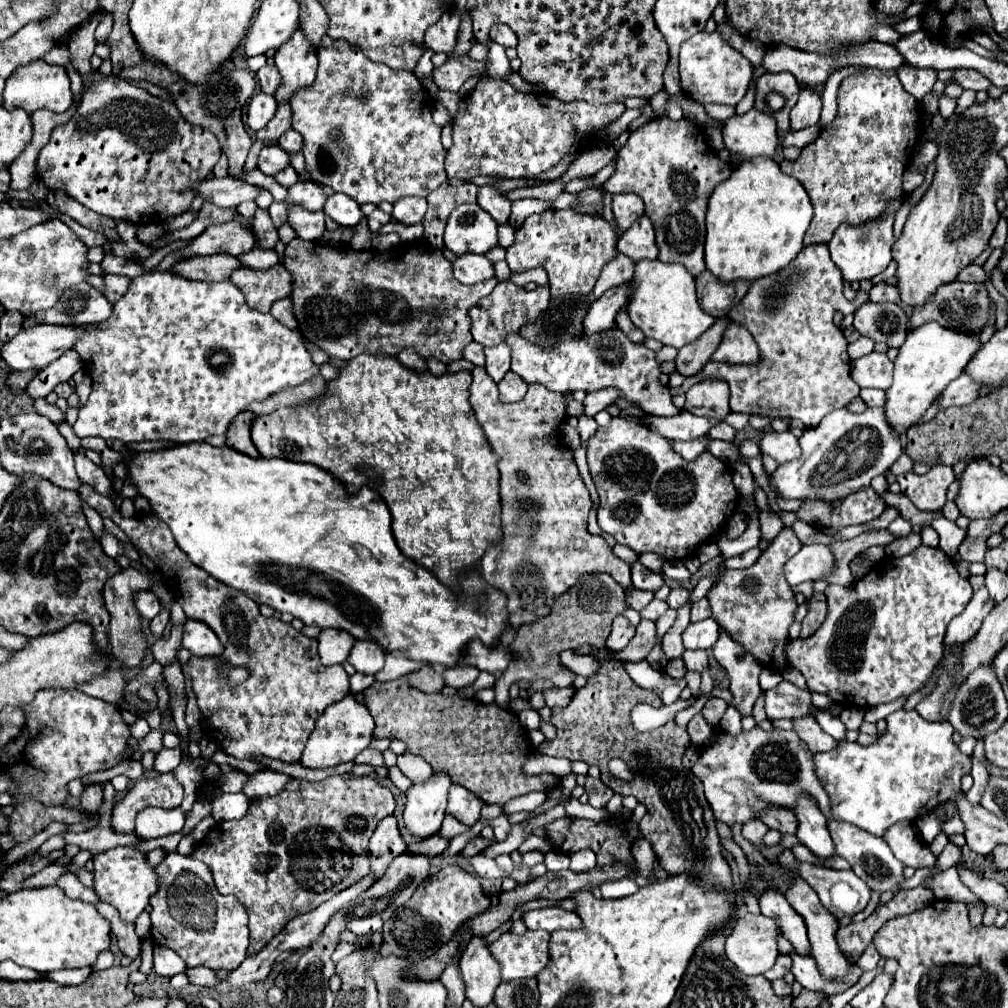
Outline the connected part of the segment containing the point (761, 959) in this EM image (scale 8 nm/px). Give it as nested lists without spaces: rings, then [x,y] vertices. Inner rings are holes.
[[[746,913],[744,917],[738,919],[734,931],[726,939],[726,955],[742,973],[746,973],[746,975],[762,975],[774,965],[776,957],[780,955],[778,953],[778,943],[776,943],[778,935],[780,935],[780,929],[770,917]]]

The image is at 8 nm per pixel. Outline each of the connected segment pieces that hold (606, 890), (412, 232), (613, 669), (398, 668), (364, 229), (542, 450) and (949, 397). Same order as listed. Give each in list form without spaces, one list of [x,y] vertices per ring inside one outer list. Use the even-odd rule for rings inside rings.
[[[624,877],[620,881],[610,881],[600,887],[604,899],[622,899],[628,895],[634,895],[638,891],[638,885],[632,877]]]
[[[389,222],[378,231],[380,235],[388,233],[397,233],[401,242],[414,242],[423,237],[424,227],[422,223],[407,226],[398,222]]]
[[[606,649],[596,651],[596,657],[602,663],[600,669],[588,679],[586,687],[574,693],[566,709],[552,709],[550,723],[556,727],[556,737],[552,741],[544,741],[538,747],[538,753],[598,765],[602,771],[602,781],[614,793],[634,795],[646,805],[648,815],[644,815],[638,825],[642,837],[648,839],[656,851],[662,869],[668,875],[686,873],[704,889],[722,889],[730,901],[730,897],[734,897],[732,871],[722,857],[722,845],[712,809],[708,809],[708,801],[704,801],[704,787],[700,785],[700,779],[682,765],[682,755],[690,741],[686,729],[680,729],[674,721],[670,721],[654,731],[638,733],[630,723],[632,707],[638,703],[660,707],[662,699],[654,691],[638,687],[620,661],[608,659]],[[614,757],[620,757],[630,765],[636,777],[632,783],[620,781],[608,771],[608,761]]]
[[[386,655],[386,665],[380,673],[376,673],[376,681],[390,681],[390,679],[396,679],[396,677],[402,677],[402,675],[408,675],[412,671],[418,671],[420,667],[424,667],[424,663],[418,663],[418,661],[408,661],[406,657],[394,657],[394,655]]]
[[[364,219],[360,221],[360,225],[356,225],[356,235],[352,237],[350,245],[352,245],[352,249],[356,249],[356,251],[366,251],[366,249],[370,249],[370,231],[368,231],[368,225],[366,225]]]
[[[476,367],[472,373],[470,385],[470,403],[476,413],[478,423],[482,425],[494,453],[500,457],[500,495],[502,495],[502,531],[504,539],[498,547],[488,547],[480,563],[482,579],[500,589],[506,597],[508,625],[510,629],[520,629],[522,625],[532,625],[540,617],[546,617],[552,609],[556,597],[564,595],[584,573],[608,573],[622,589],[628,593],[630,583],[630,565],[618,559],[612,553],[612,547],[604,541],[602,535],[588,533],[588,511],[592,507],[590,493],[578,475],[572,451],[564,447],[560,439],[560,425],[566,417],[564,405],[566,393],[550,393],[542,385],[530,385],[524,399],[516,403],[502,403],[498,399],[496,383],[486,375],[484,367]]]
[[[962,373],[958,379],[954,379],[938,397],[940,409],[952,407],[952,405],[968,405],[980,395],[982,385],[976,383],[972,377]]]

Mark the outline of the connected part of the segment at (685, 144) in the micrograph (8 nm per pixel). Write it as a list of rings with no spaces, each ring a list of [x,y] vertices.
[[[656,117],[630,133],[628,143],[616,155],[616,171],[604,183],[610,193],[634,193],[642,197],[646,215],[656,231],[660,261],[684,265],[692,277],[698,277],[704,267],[704,237],[706,237],[706,207],[716,185],[726,181],[732,165],[724,163],[710,149],[700,125],[690,119],[672,121]]]

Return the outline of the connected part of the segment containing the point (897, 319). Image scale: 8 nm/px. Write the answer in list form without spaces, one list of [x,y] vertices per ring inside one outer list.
[[[864,303],[856,313],[854,313],[854,327],[860,331],[860,335],[870,337],[874,343],[886,343],[890,347],[900,347],[908,335],[908,315],[898,303]]]

